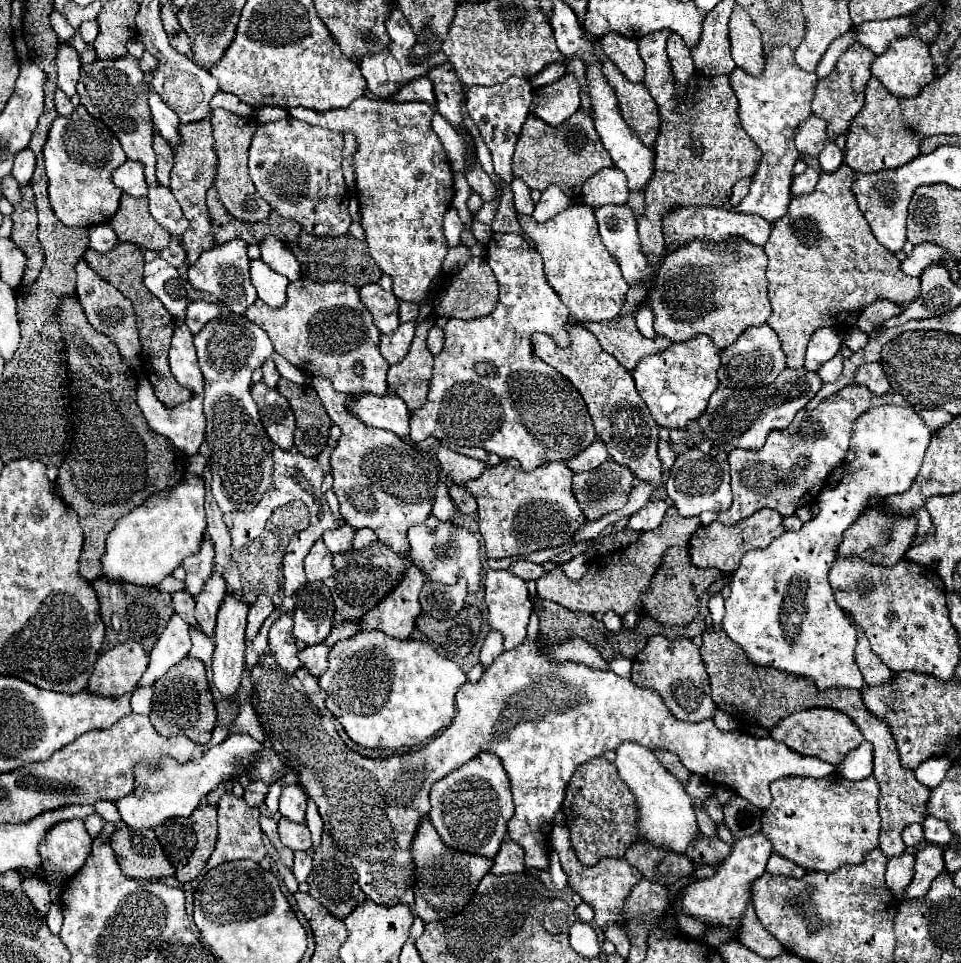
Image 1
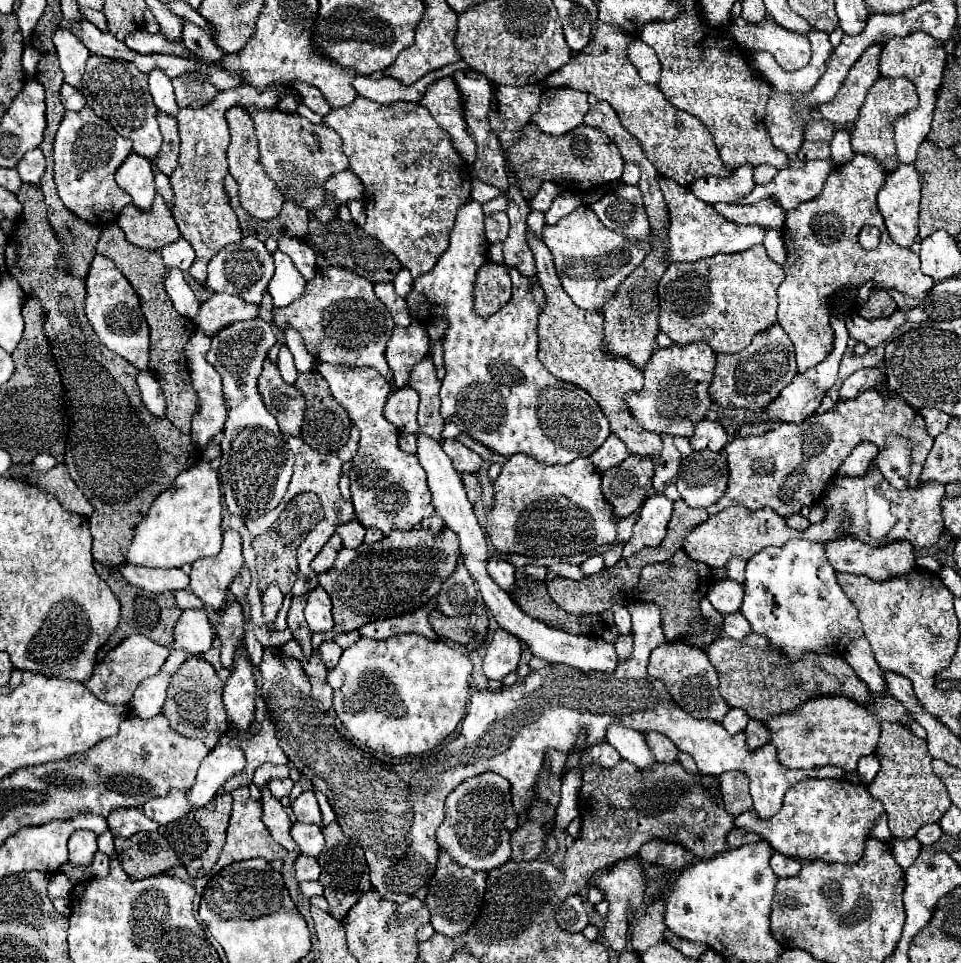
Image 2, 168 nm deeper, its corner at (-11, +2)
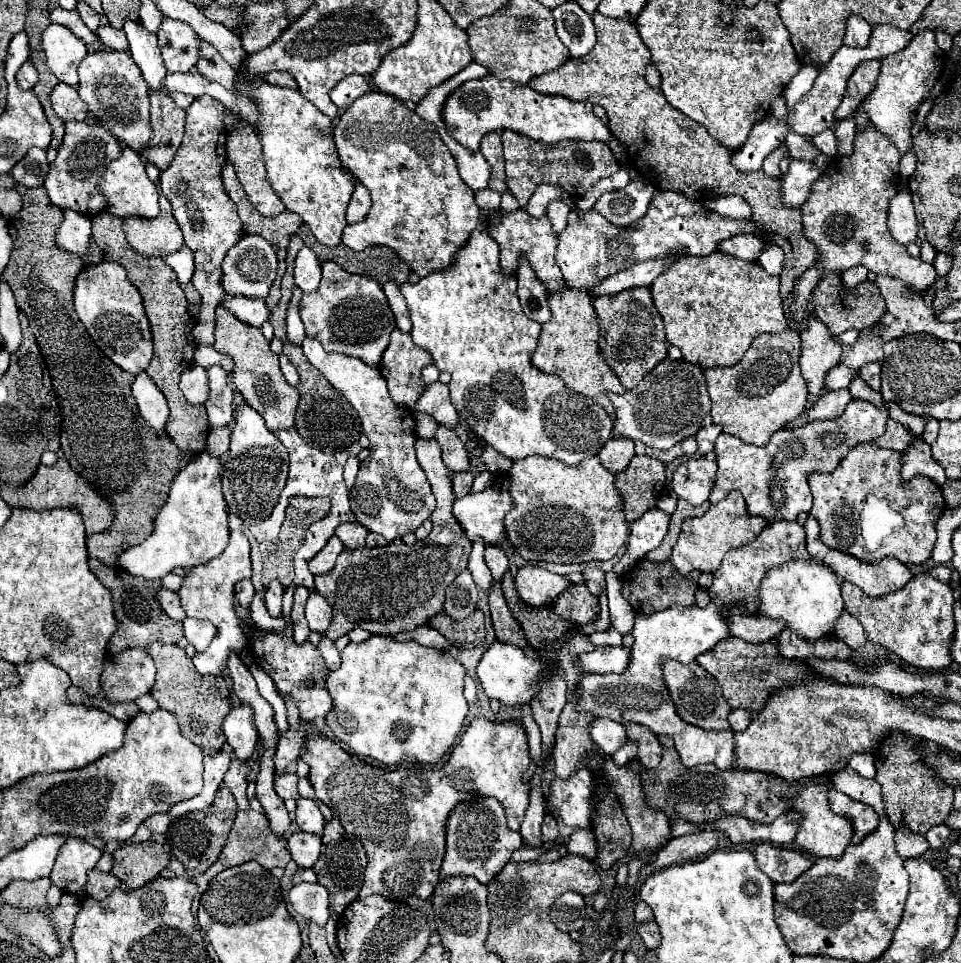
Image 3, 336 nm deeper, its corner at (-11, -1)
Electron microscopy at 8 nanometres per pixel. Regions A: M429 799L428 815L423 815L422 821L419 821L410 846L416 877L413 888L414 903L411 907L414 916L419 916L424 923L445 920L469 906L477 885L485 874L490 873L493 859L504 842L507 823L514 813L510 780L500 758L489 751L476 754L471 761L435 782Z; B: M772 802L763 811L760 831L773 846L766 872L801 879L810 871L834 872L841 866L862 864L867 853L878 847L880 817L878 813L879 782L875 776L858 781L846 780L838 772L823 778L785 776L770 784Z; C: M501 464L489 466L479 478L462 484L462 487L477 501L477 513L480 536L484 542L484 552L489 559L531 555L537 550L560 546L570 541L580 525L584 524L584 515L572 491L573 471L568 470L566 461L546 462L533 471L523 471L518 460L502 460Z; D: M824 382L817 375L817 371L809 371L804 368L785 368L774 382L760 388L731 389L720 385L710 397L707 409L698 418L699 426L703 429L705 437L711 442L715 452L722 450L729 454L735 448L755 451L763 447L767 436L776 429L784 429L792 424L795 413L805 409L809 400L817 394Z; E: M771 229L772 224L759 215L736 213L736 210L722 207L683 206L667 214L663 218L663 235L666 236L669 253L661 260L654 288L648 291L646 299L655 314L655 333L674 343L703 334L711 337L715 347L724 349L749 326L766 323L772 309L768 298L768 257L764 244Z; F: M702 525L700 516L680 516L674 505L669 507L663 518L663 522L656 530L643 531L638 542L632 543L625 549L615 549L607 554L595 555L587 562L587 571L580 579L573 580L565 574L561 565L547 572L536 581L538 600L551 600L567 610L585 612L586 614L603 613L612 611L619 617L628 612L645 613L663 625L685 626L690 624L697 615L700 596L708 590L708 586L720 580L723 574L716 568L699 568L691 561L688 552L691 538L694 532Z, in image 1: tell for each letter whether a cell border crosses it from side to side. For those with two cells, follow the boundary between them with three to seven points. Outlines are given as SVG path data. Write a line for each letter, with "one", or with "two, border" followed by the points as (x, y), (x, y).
A: two, border (428, 815), (427, 817), (438, 835), (452, 848), (470, 853), (478, 853), (492, 859)
B: two, border (773, 852), (775, 851), (792, 860), (808, 871)
C: one
D: one
E: two, border (763, 247), (741, 236), (729, 236), (720, 241), (696, 238), (669, 251)
F: two, border (687, 549), (674, 545), (664, 553), (650, 578), (649, 588), (641, 597), (643, 612)

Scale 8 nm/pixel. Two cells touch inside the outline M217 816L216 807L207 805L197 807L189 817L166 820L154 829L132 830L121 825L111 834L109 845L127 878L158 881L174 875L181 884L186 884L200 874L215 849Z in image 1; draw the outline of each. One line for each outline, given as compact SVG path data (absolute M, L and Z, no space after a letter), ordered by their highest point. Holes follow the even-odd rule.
M207 805L197 807L189 817L169 819L154 828L165 856L175 868L174 876L181 884L186 884L200 874L215 849L218 836L217 816L216 807Z
M121 825L111 834L109 845L127 878L158 881L175 874L154 829L132 830Z

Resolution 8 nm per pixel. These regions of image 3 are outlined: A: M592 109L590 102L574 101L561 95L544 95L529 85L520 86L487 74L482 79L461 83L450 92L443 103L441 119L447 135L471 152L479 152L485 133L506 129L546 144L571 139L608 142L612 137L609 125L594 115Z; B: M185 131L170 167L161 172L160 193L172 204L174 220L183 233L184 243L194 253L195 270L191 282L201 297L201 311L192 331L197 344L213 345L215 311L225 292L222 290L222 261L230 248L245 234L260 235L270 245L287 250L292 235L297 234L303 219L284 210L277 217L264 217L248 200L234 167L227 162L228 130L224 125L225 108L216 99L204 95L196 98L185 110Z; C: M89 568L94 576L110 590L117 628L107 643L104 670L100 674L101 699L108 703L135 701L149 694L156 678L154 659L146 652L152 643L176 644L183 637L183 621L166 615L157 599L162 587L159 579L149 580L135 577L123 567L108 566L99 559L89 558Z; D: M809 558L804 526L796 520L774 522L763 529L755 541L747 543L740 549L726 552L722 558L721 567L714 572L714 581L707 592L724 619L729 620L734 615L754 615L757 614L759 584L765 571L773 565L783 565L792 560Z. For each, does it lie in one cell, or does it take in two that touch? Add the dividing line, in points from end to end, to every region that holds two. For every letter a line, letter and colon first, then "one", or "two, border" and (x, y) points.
A: one
B: two, border (226, 161), (220, 172), (221, 182), (236, 207), (245, 233)
C: two, border (145, 648), (131, 646), (107, 655)
D: one

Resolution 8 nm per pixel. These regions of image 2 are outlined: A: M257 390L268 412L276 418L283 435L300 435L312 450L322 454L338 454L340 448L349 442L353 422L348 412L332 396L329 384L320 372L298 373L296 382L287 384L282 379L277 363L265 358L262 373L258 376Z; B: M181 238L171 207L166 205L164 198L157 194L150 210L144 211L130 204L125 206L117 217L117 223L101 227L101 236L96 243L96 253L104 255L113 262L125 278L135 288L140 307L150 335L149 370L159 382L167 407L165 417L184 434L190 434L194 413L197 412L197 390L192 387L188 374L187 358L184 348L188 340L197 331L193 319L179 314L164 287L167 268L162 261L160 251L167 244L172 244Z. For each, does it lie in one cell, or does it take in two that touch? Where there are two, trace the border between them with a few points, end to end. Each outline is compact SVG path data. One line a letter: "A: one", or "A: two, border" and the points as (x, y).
A: two, border (293, 384), (304, 398), (300, 434)
B: two, border (117, 222), (118, 227), (130, 242), (143, 249), (158, 251)

